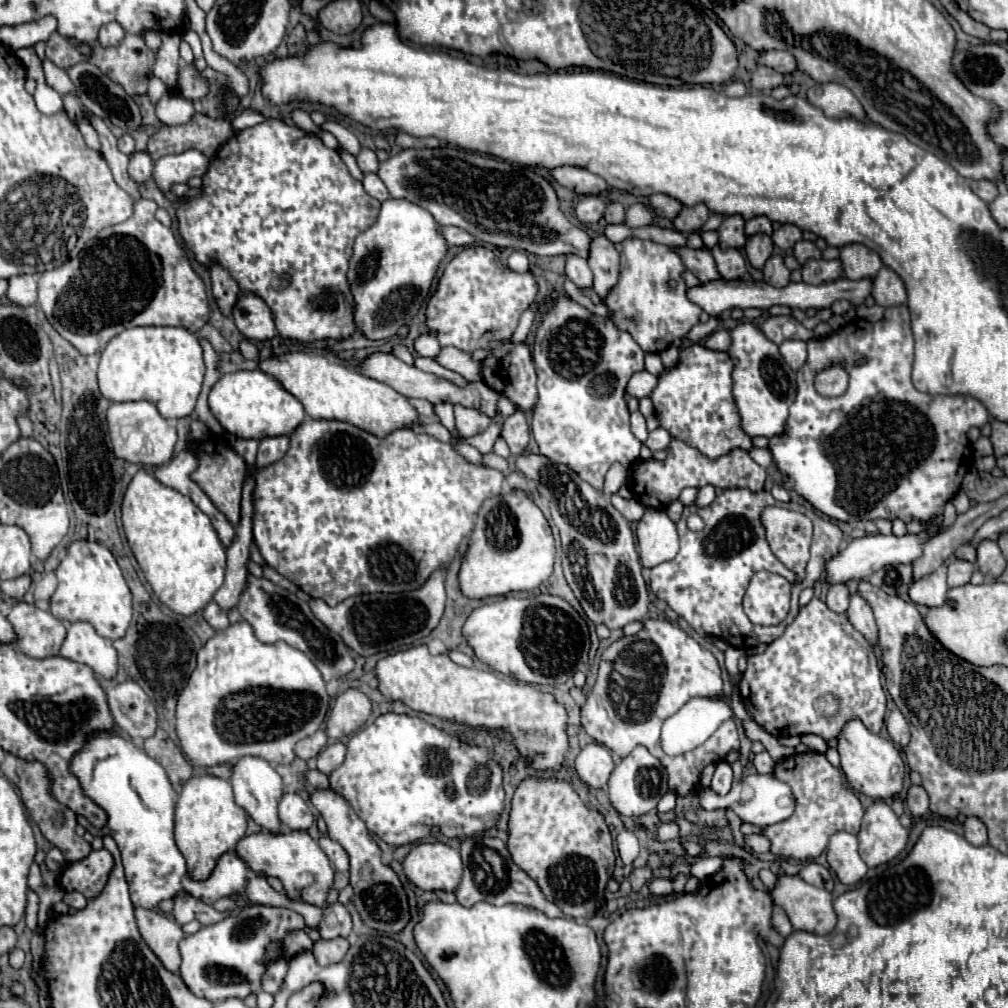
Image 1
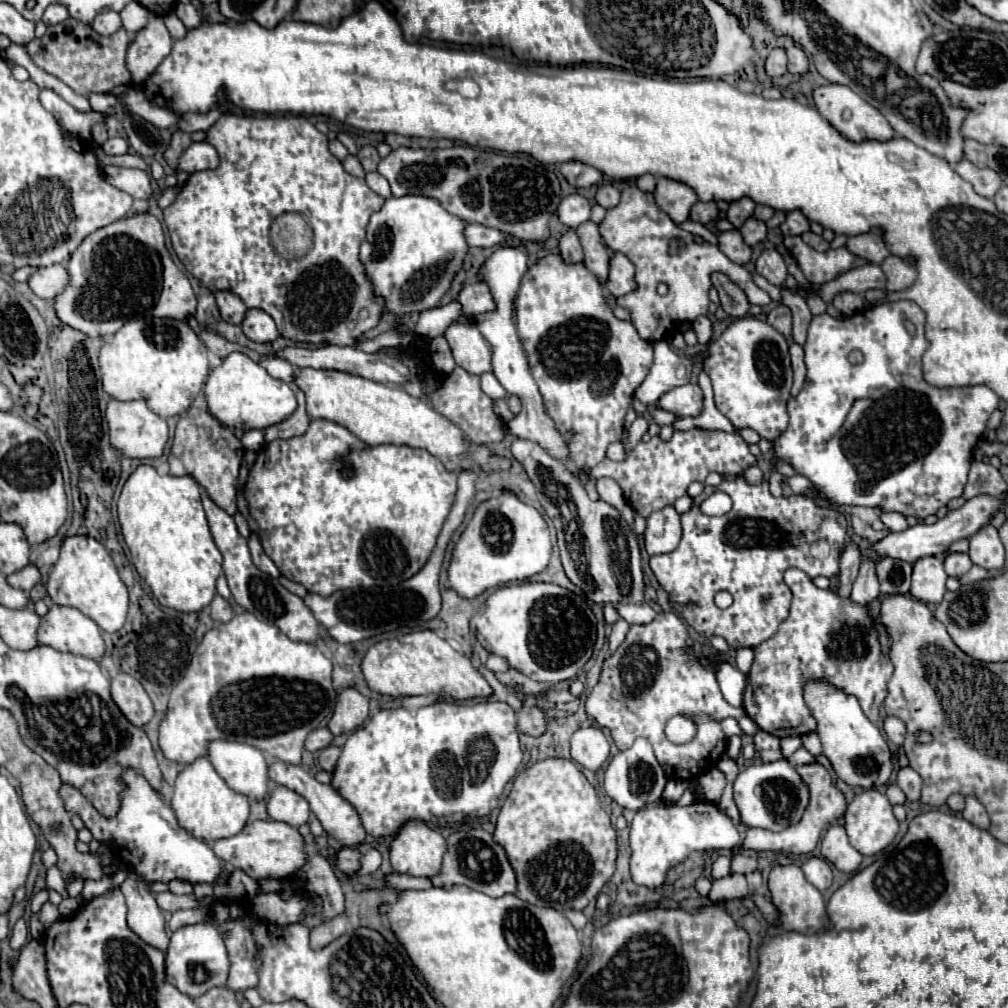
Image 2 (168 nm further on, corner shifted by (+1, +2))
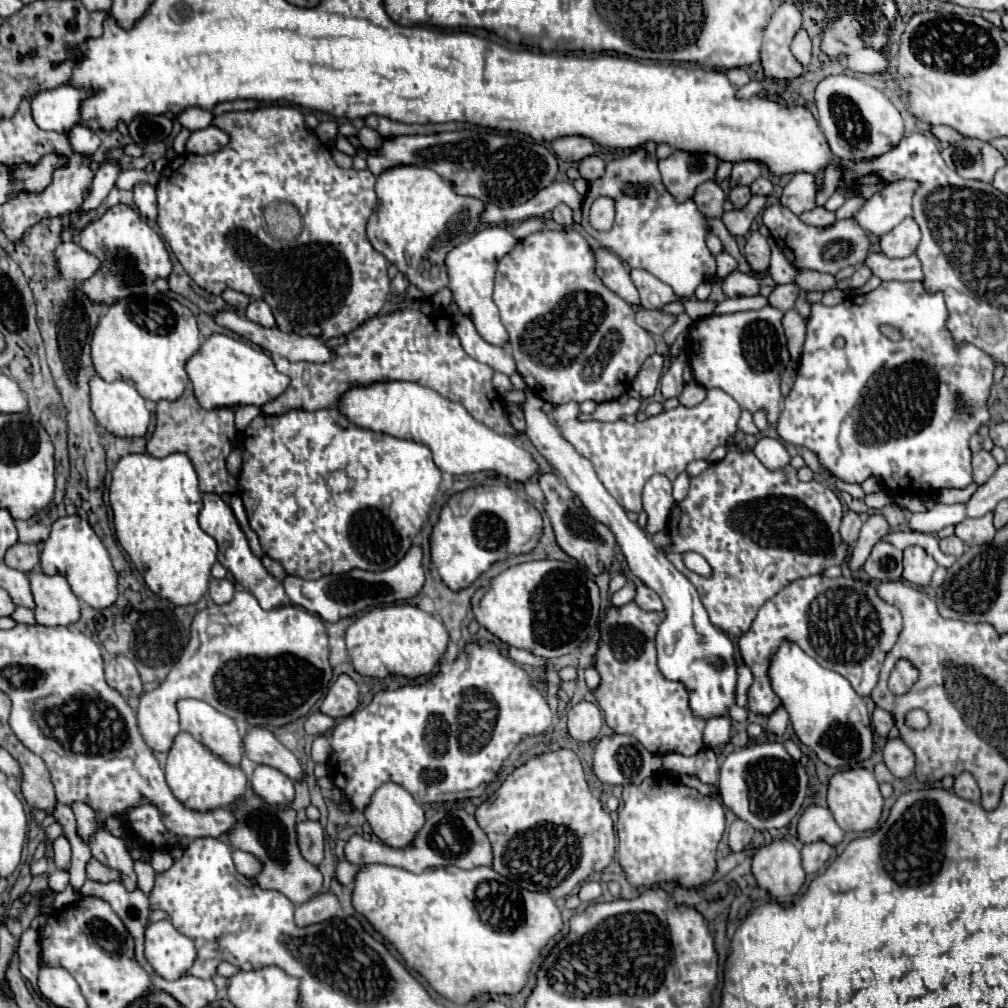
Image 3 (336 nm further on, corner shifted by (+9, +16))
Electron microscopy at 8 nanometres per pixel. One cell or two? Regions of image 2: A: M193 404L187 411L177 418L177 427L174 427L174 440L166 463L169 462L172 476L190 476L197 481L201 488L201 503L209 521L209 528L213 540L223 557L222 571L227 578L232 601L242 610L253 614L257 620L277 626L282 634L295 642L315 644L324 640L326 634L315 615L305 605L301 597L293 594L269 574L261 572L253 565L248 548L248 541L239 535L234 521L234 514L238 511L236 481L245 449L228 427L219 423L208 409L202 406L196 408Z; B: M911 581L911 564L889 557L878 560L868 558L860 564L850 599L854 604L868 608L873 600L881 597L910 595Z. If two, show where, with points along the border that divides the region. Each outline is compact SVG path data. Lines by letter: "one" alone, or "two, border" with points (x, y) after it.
A: two, border (201, 489), (216, 503), (231, 517)
B: two, border (876, 560), (875, 574), (881, 596)

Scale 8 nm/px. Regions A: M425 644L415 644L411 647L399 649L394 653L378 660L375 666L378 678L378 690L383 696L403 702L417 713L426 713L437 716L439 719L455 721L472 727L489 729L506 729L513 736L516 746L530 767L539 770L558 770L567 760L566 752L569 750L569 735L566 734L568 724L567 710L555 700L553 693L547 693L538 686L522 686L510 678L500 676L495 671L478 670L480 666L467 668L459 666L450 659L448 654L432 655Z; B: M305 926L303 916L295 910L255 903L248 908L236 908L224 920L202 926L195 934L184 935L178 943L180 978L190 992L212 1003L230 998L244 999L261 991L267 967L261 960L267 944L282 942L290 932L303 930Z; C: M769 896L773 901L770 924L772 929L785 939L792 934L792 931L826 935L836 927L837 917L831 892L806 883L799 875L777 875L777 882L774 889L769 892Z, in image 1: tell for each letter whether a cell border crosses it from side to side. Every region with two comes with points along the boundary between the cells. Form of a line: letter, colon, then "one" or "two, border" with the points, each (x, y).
A: one
B: one
C: two, border (773, 904), (777, 904), (787, 915), (794, 930)

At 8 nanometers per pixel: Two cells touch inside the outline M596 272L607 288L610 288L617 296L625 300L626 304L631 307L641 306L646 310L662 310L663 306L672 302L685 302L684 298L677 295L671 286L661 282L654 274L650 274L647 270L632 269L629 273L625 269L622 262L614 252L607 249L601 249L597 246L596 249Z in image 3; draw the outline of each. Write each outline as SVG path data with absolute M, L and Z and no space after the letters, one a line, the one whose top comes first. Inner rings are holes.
M596 249L596 272L607 288L625 300L631 307L640 305L640 294L631 280L630 273L614 252Z
M632 269L631 280L640 294L640 306L646 310L662 310L663 306L672 302L685 302L677 295L671 286L661 282L654 274L647 270Z

